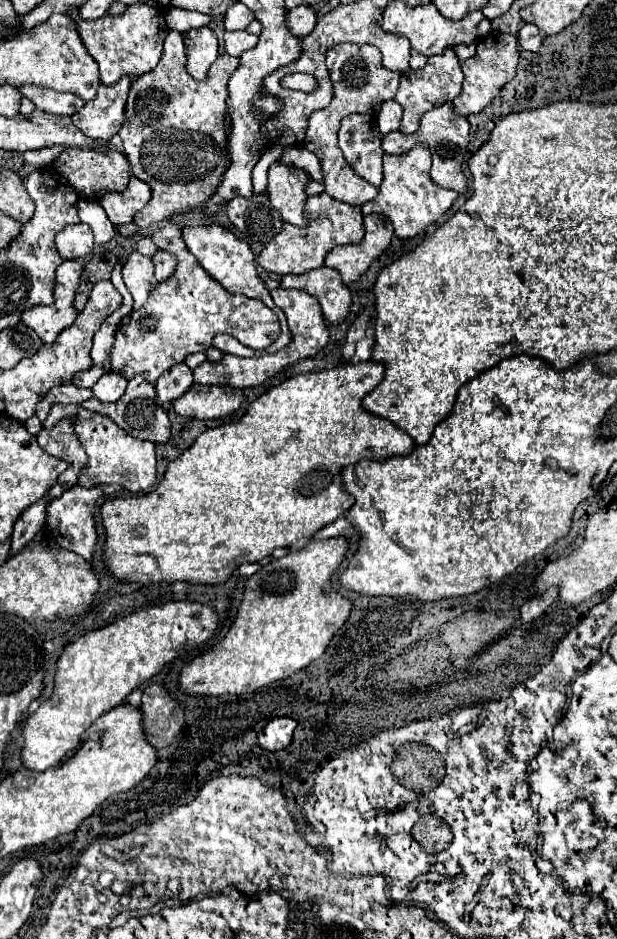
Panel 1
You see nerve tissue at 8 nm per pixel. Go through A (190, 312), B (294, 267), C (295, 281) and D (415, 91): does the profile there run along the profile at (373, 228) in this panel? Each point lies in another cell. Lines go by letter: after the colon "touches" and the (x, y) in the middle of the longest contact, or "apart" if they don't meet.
A: apart
B: touches (347, 243)
C: touches (336, 271)
D: apart

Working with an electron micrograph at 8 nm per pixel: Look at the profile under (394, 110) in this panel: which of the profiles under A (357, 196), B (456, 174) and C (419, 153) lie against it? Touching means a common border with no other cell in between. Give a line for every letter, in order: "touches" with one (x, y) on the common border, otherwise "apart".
A: touches (381, 106)
B: touches (391, 132)
C: apart

